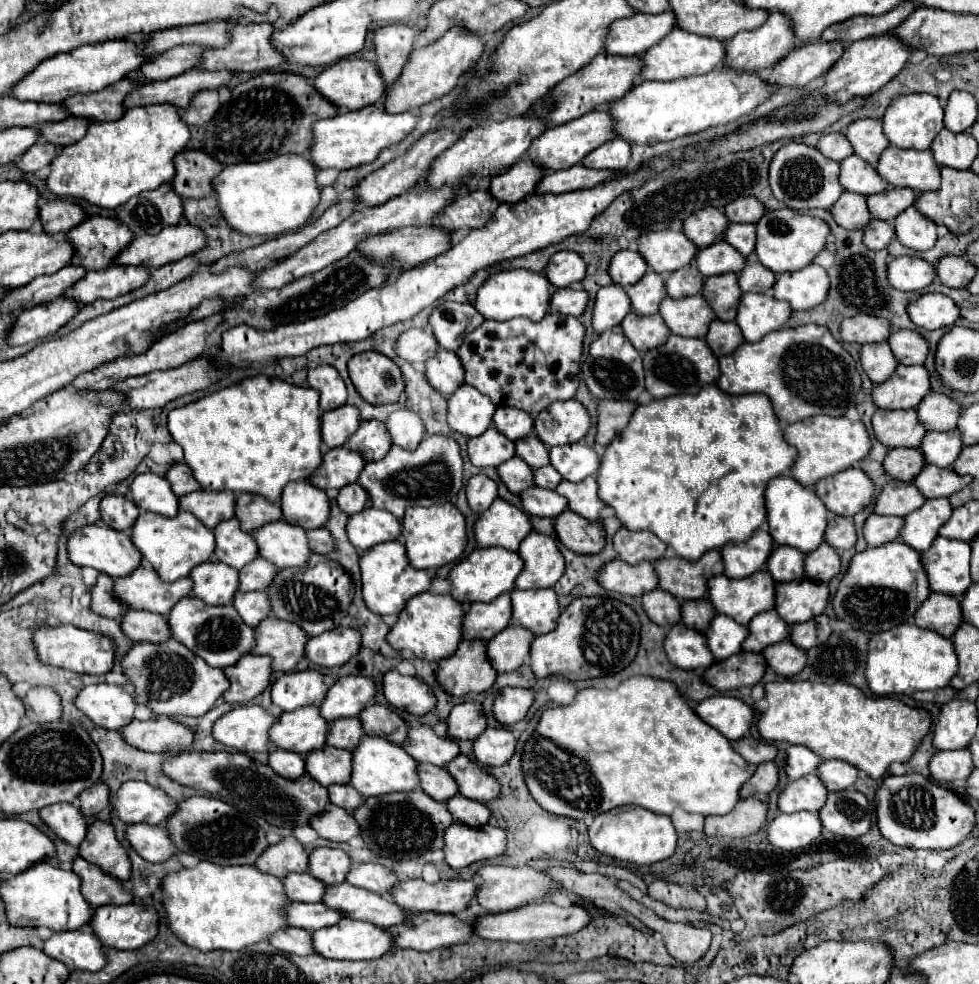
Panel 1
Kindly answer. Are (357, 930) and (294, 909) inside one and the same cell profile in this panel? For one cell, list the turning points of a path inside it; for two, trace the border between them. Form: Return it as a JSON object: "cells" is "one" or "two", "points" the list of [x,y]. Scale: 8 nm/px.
{"cells":"two","points":[[312,932],[317,931],[318,929],[323,929],[324,927],[331,927],[332,925],[337,925],[345,916]]}

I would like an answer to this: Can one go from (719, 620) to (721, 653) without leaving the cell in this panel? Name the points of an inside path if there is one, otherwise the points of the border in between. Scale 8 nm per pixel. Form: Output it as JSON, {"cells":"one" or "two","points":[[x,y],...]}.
{"cells":"one","points":[[732,635],[725,652]]}

